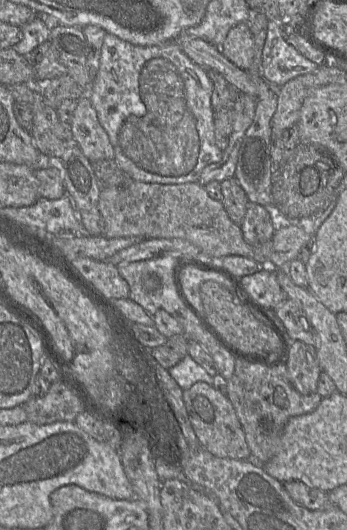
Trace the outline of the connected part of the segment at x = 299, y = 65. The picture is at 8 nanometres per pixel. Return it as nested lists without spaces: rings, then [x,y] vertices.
[[[282,19],[271,20],[262,53],[261,76],[274,88],[316,71],[320,66],[304,57],[289,44],[282,29]]]

